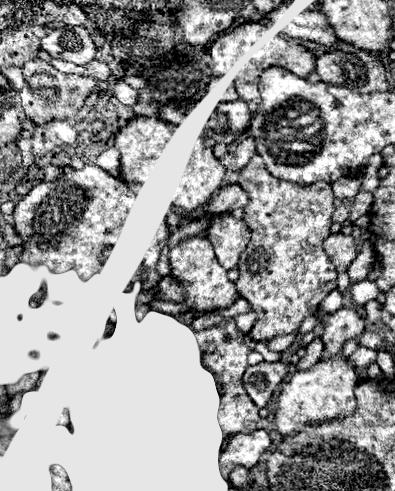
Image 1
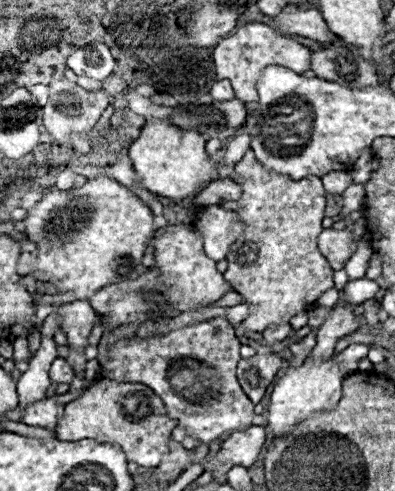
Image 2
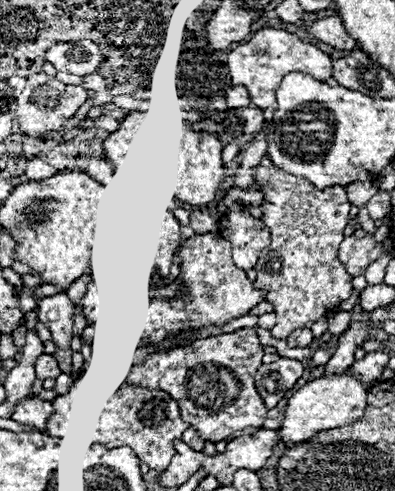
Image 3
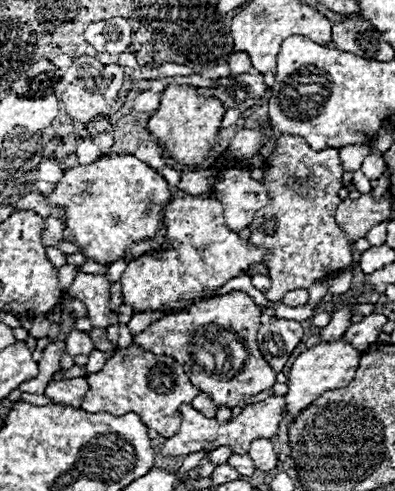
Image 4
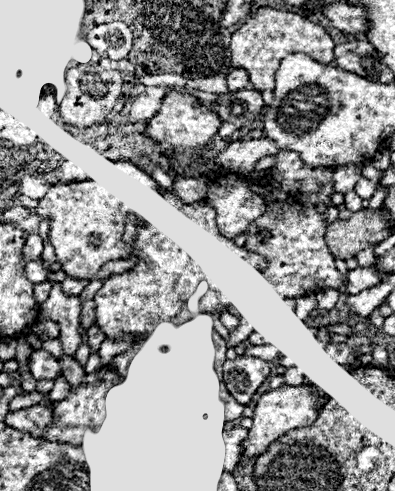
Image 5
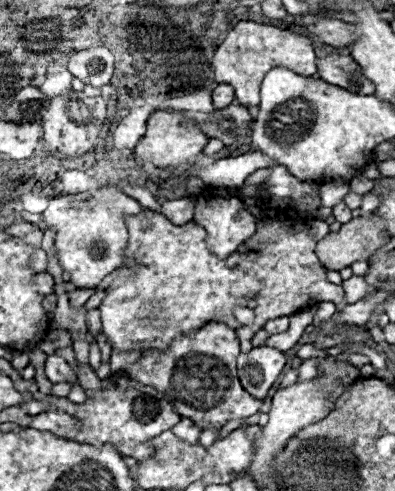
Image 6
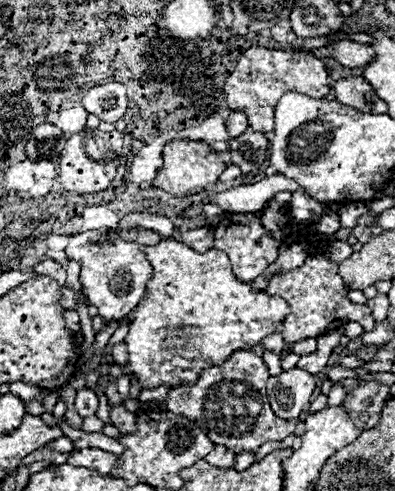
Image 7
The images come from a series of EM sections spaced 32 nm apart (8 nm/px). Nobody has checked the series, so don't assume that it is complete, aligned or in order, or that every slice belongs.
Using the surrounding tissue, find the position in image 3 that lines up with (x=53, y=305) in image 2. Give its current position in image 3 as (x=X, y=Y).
(x=34, y=299)

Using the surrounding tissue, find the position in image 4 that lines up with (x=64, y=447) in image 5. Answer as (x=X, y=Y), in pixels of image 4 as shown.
(x=106, y=418)

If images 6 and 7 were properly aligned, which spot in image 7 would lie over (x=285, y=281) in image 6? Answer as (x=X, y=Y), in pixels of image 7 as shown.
(x=310, y=304)

